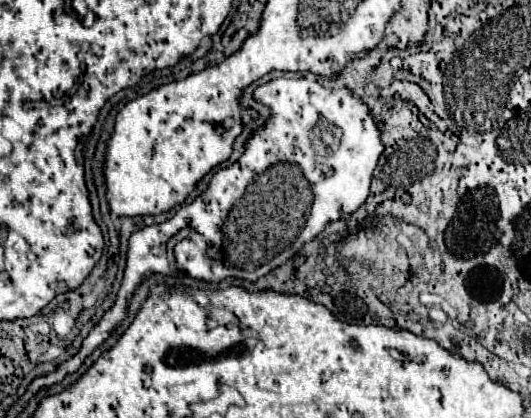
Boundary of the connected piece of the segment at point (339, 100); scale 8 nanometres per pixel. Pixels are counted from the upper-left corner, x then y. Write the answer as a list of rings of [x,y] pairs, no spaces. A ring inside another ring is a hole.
[[[281,77],[257,87],[255,99],[271,107],[273,115],[269,123],[253,133],[245,153],[235,165],[219,169],[213,175],[207,191],[191,205],[183,205],[169,221],[143,227],[131,235],[125,277],[115,305],[87,335],[79,353],[65,361],[55,373],[35,379],[27,387],[25,399],[31,399],[41,389],[53,387],[63,381],[65,375],[75,373],[83,361],[109,339],[113,327],[127,317],[129,299],[139,283],[155,273],[171,275],[173,261],[179,271],[193,279],[219,283],[227,277],[235,277],[255,283],[259,277],[293,259],[305,243],[313,241],[327,227],[327,223],[357,211],[365,203],[371,173],[383,153],[383,143],[379,139],[381,131],[369,115],[369,109],[349,93],[349,89],[329,91],[315,79]],[[217,245],[221,245],[223,265],[221,261],[215,263],[207,257],[207,249]]]

